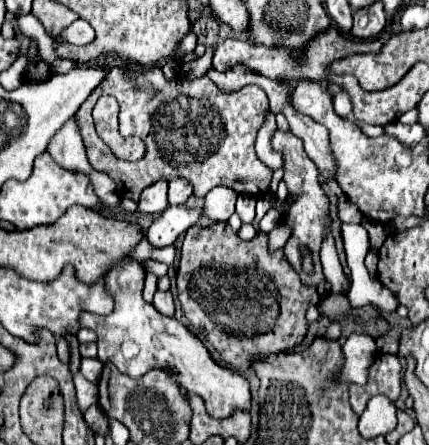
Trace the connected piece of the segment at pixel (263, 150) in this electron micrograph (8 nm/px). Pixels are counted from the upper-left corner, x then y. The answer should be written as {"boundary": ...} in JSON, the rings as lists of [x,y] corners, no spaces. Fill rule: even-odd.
{"boundary":[[[268,109],[266,122],[262,125],[262,128],[260,128],[258,138],[256,138],[256,154],[258,154],[258,158],[260,158],[266,166],[270,166],[272,170],[282,168],[282,156],[272,148],[272,136],[274,136],[276,128],[278,128],[278,126],[276,124],[275,115]]]}

